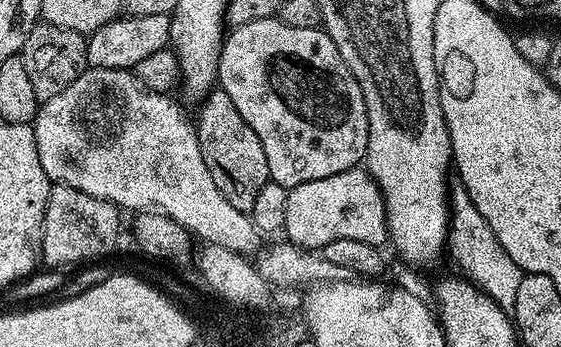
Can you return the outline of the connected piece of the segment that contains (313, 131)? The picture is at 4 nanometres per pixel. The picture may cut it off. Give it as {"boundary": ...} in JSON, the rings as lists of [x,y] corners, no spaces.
{"boundary":[[[276,16],[252,20],[252,24],[240,24],[233,27],[222,40],[222,51],[218,61],[217,85],[224,92],[228,92],[232,104],[236,104],[240,116],[244,116],[245,122],[248,123],[248,128],[252,128],[252,132],[256,132],[256,136],[260,136],[264,156],[268,159],[268,172],[270,173],[271,182],[287,188],[296,184],[308,184],[308,180],[324,180],[324,176],[336,176],[336,172],[353,170],[365,159],[366,149],[368,148],[368,108],[364,104],[364,92],[360,88],[356,76],[352,76],[348,64],[344,64],[336,44],[326,35],[325,29],[292,28]]]}

